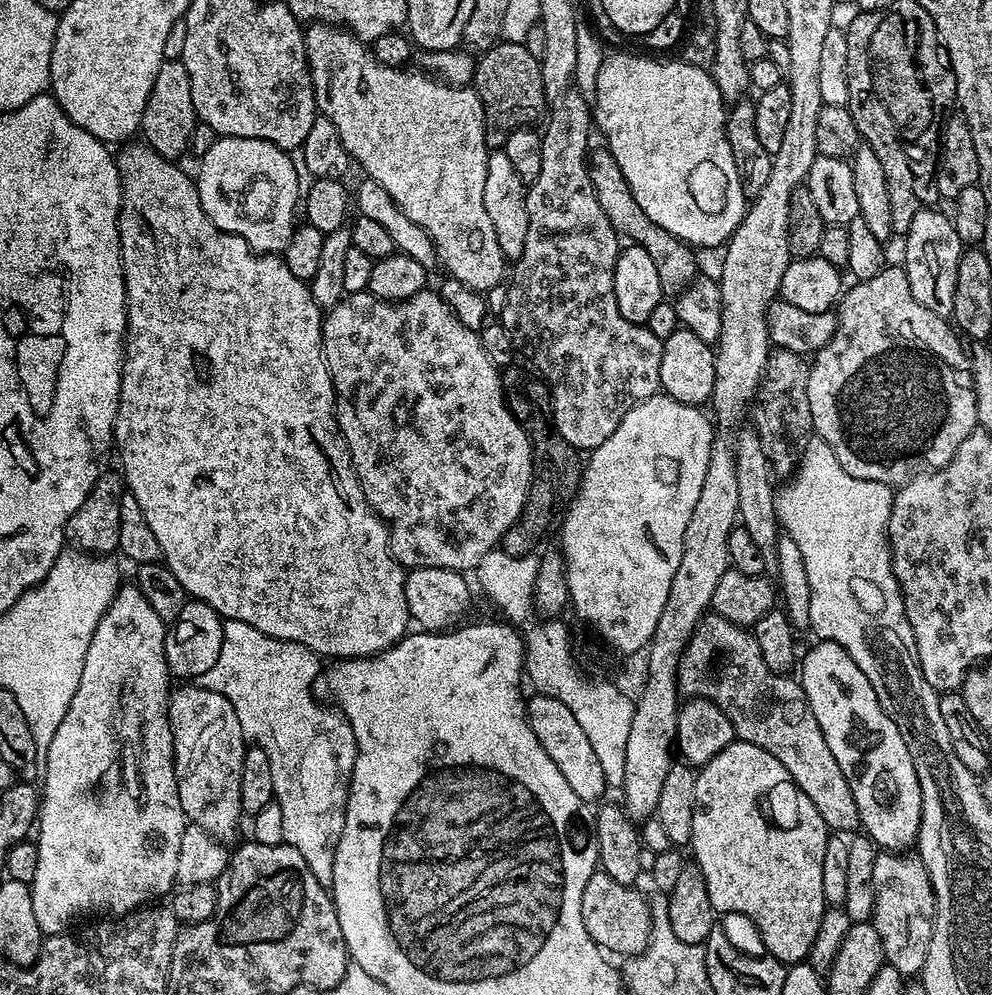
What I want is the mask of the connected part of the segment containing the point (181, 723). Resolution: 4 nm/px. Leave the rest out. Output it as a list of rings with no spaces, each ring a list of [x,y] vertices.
[[[180,686],[168,701],[168,721],[174,742],[172,764],[176,768],[178,798],[185,817],[215,840],[229,842],[235,838],[244,816],[240,771],[246,741],[234,706],[209,688]]]

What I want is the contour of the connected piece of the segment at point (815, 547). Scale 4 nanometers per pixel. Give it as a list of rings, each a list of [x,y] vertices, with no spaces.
[[[814,438],[806,446],[798,471],[785,484],[788,485],[779,489],[776,497],[776,518],[787,539],[793,540],[798,550],[802,550],[806,574],[810,578],[811,631],[817,632],[820,640],[838,642],[838,646],[858,662],[858,670],[870,678],[870,686],[874,686],[874,694],[878,694],[878,702],[886,712],[892,713],[896,724],[904,724],[904,712],[920,712],[920,704],[924,704],[924,712],[928,712],[928,728],[924,728],[924,736],[912,736],[912,744],[906,744],[909,752],[920,756],[917,772],[924,772],[928,756],[948,756],[948,752],[954,752],[954,746],[950,746],[950,733],[943,721],[940,696],[930,682],[924,680],[920,669],[914,630],[904,613],[904,595],[892,569],[888,523],[893,489],[882,482],[870,482],[846,474],[846,470],[838,466],[834,450],[819,438]]]

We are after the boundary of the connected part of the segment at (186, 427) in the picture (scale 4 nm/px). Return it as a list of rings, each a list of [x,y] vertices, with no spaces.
[[[128,142],[119,149],[118,163],[120,165],[120,265],[124,267],[124,289],[128,299],[128,334],[124,342],[124,369],[120,375],[120,401],[118,402],[118,414],[116,415],[116,435],[114,437],[114,448],[120,452],[120,460],[124,463],[122,475],[127,491],[138,498],[138,506],[142,506],[142,514],[146,514],[146,526],[154,538],[158,538],[160,555],[163,563],[182,582],[185,593],[193,600],[201,600],[210,605],[224,620],[237,620],[254,626],[254,630],[262,630],[262,634],[273,636],[279,640],[298,642],[306,646],[311,652],[321,658],[335,658],[336,660],[354,660],[357,658],[375,658],[381,652],[387,652],[395,648],[404,639],[409,631],[410,617],[406,606],[406,590],[404,589],[404,578],[406,569],[394,557],[392,557],[392,546],[388,542],[388,530],[383,520],[373,513],[372,507],[366,502],[362,486],[356,477],[356,471],[352,465],[352,455],[344,441],[344,435],[340,433],[340,427],[336,421],[336,391],[332,385],[332,376],[328,373],[328,363],[324,357],[324,322],[322,309],[316,305],[312,297],[311,287],[305,281],[294,278],[290,274],[290,266],[276,254],[261,254],[254,252],[242,238],[234,234],[222,231],[202,210],[195,179],[187,176],[179,167],[179,163],[167,160],[159,156],[154,149],[143,142]]]

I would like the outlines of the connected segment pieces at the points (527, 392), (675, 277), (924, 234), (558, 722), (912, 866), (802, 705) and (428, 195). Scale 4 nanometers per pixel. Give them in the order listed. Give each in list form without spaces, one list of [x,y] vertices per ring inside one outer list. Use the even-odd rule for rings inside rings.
[[[516,366],[509,367],[502,376],[504,399],[508,402],[508,408],[522,426],[522,430],[526,430],[532,443],[532,485],[528,491],[528,500],[524,504],[520,519],[514,522],[514,526],[510,526],[510,530],[506,530],[498,545],[500,550],[514,558],[531,556],[537,551],[535,548],[543,542],[544,535],[551,528],[553,531],[558,517],[576,497],[582,475],[581,453],[574,446],[570,446],[566,438],[562,438],[562,434],[558,434],[556,423],[552,420],[551,387],[543,379],[532,376],[519,372]]]
[[[607,146],[593,147],[588,157],[588,173],[590,182],[594,186],[594,194],[598,198],[598,206],[602,206],[606,218],[610,218],[610,226],[614,226],[617,236],[625,241],[642,246],[650,258],[654,258],[654,266],[658,266],[658,282],[662,286],[665,298],[677,298],[691,286],[698,276],[696,270],[697,253],[683,240],[674,238],[666,230],[662,230],[634,202],[634,194],[622,178],[622,170],[618,170],[618,162],[614,162],[614,154],[610,154]],[[696,255],[696,256],[695,256]]]
[[[926,206],[918,214],[914,214],[914,222],[910,222],[910,230],[902,240],[902,267],[910,282],[910,294],[914,294],[914,298],[918,298],[918,302],[922,302],[926,310],[934,310],[934,314],[948,318],[954,310],[954,286],[958,282],[962,245],[951,215],[947,211],[935,212],[934,209],[935,207]]]
[[[539,694],[533,697],[526,704],[528,721],[530,730],[534,730],[534,738],[542,742],[542,750],[546,750],[546,754],[554,758],[554,766],[562,770],[562,778],[566,778],[570,790],[574,790],[574,794],[578,794],[578,798],[582,798],[585,804],[592,806],[603,801],[604,792],[609,791],[606,774],[602,774],[602,765],[598,763],[598,757],[582,731],[582,726],[578,726],[578,718],[574,718],[574,714],[570,714],[570,709],[558,702],[558,698]]]
[[[881,851],[874,862],[872,893],[874,906],[870,923],[878,930],[878,938],[882,938],[885,961],[890,966],[894,966],[894,970],[898,970],[898,974],[902,977],[919,977],[924,971],[926,954],[930,946],[930,938],[934,934],[936,921],[936,892],[930,882],[928,867],[920,861],[919,855]]]
[[[715,614],[705,615],[680,655],[676,682],[685,697],[714,702],[714,706],[730,718],[736,739],[762,746],[766,754],[774,754],[774,758],[790,770],[790,778],[794,778],[802,794],[814,802],[814,810],[822,814],[822,822],[826,822],[829,830],[852,834],[860,828],[850,782],[846,782],[842,766],[838,766],[834,754],[830,754],[830,746],[826,746],[822,726],[818,726],[818,718],[814,718],[814,710],[810,710],[799,679],[770,670],[749,629]]]
[[[335,22],[309,23],[304,34],[304,46],[308,49],[308,68],[312,72],[312,89],[316,95],[316,107],[319,115],[334,122],[342,146],[356,164],[360,163],[360,168],[364,171],[363,175],[367,179],[378,182],[378,186],[382,186],[382,190],[386,190],[386,194],[390,194],[392,201],[400,207],[402,214],[406,214],[406,218],[410,218],[410,222],[418,222],[418,226],[422,226],[422,230],[426,230],[429,238],[436,243],[437,261],[442,268],[444,264],[445,270],[448,271],[445,273],[451,279],[464,282],[466,286],[483,293],[488,292],[492,287],[503,285],[506,280],[506,268],[504,272],[506,261],[502,254],[502,246],[498,246],[498,238],[494,238],[494,226],[486,214],[486,201],[482,198],[482,194],[486,194],[486,162],[490,145],[487,140],[489,137],[486,135],[482,102],[475,87],[446,84],[443,80],[423,70],[407,72],[409,69],[404,66],[400,68],[386,66],[382,62],[378,62],[378,58],[365,41],[359,40],[354,33]]]

